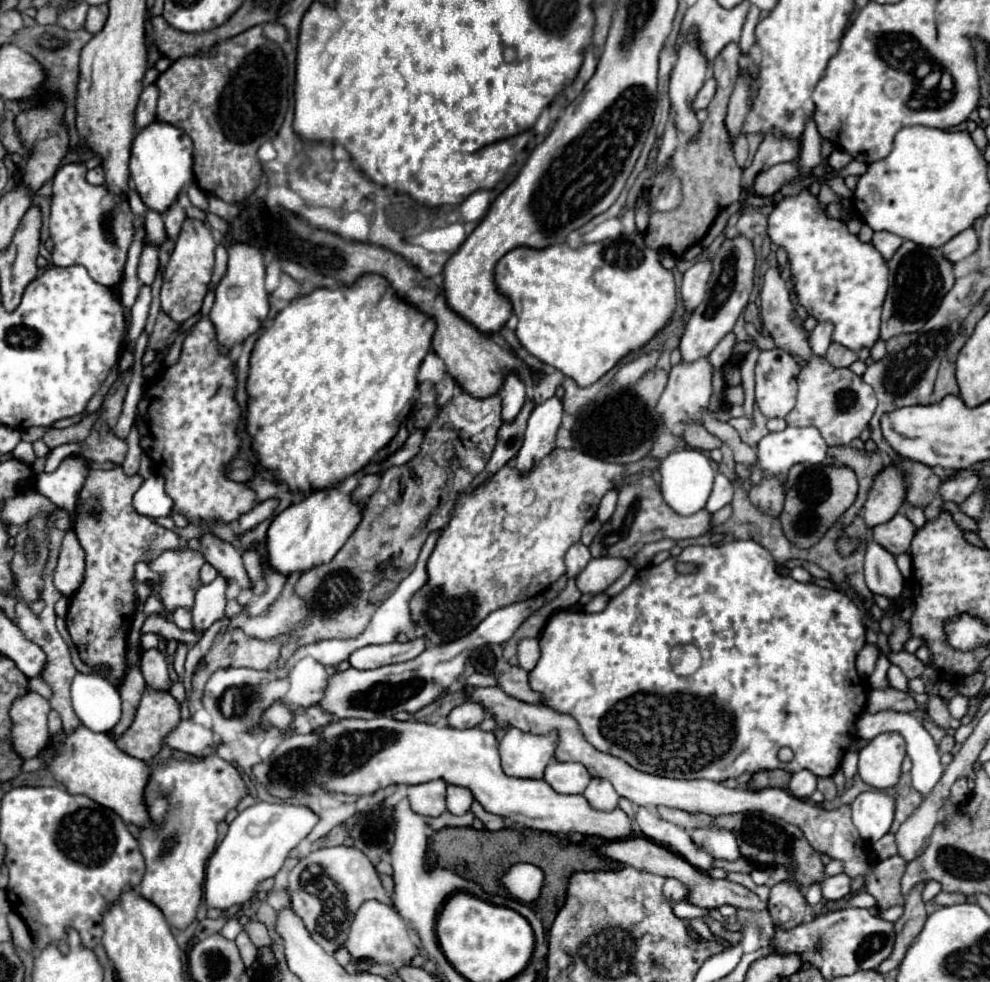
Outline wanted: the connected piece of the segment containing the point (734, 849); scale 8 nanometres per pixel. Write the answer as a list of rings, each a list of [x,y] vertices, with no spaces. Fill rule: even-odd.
[[[704,827],[692,831],[694,843],[698,843],[702,849],[706,849],[716,859],[740,859],[740,851],[736,845],[736,837],[730,831],[718,829],[718,827]]]

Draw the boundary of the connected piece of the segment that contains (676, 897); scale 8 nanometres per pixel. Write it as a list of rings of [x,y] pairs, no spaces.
[[[666,879],[664,897],[668,901],[682,901],[682,899],[686,899],[686,887],[678,879]]]

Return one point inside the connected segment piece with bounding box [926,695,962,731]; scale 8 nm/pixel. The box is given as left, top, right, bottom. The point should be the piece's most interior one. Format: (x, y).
(936, 708)

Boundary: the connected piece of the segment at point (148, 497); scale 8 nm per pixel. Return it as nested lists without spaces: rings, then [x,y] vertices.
[[[150,475],[134,495],[134,509],[150,519],[166,517],[172,511],[172,501],[164,491],[164,479],[160,475]]]

